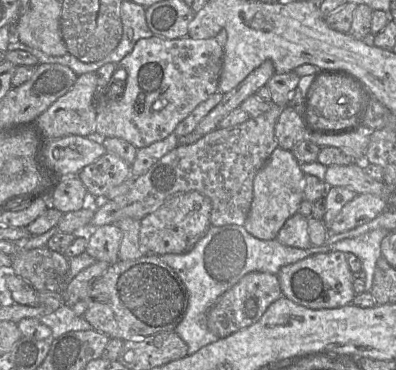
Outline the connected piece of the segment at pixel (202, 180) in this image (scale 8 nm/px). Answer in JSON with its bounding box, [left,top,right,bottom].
[90,104,285,227]

